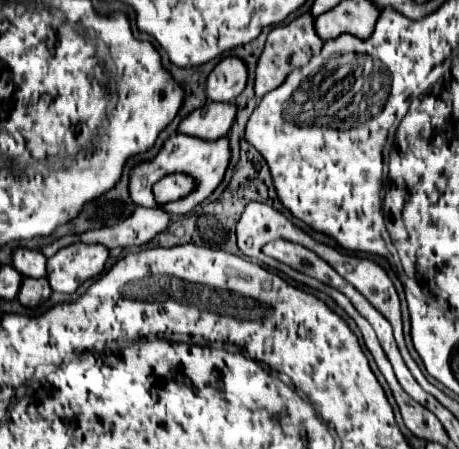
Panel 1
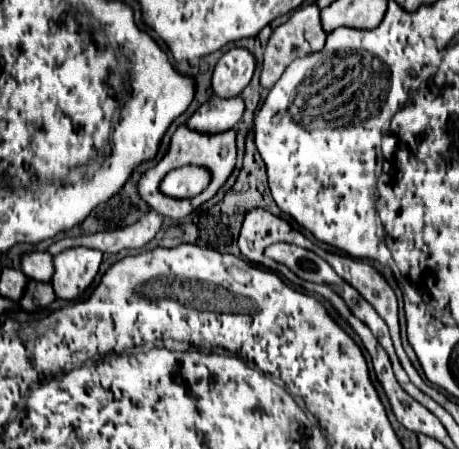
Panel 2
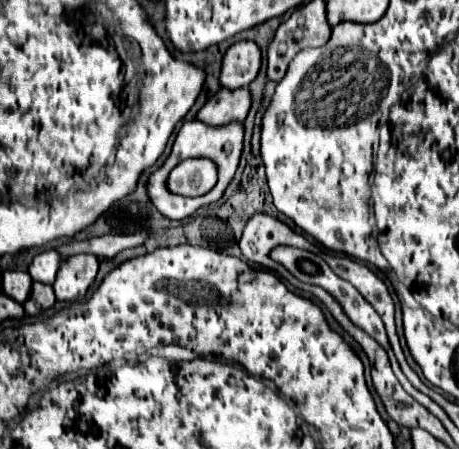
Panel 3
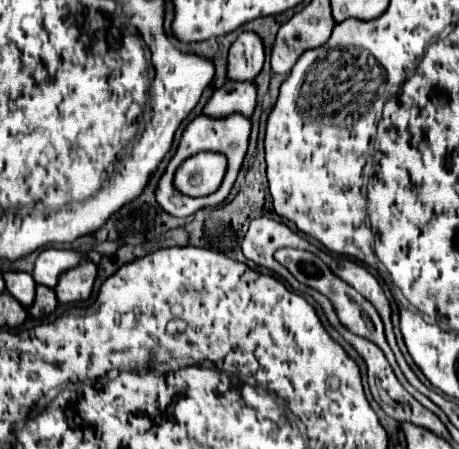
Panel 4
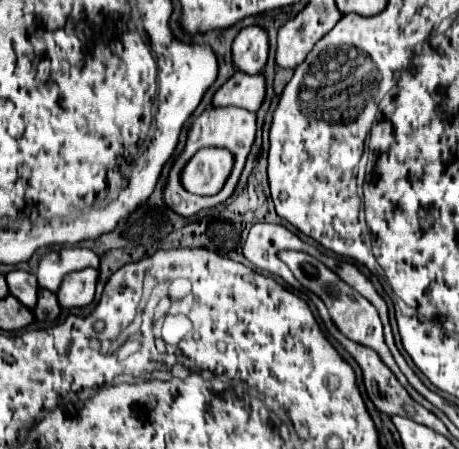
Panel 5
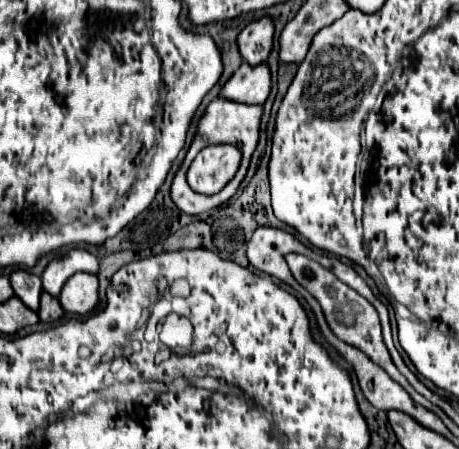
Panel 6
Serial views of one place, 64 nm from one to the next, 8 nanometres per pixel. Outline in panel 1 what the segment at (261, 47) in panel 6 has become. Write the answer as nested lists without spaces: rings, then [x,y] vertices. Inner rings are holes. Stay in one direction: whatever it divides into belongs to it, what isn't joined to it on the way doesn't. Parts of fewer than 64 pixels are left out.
[[[226,56],[210,72],[206,92],[208,98],[214,102],[230,102],[246,88],[246,82],[248,82],[246,62],[236,56]]]

